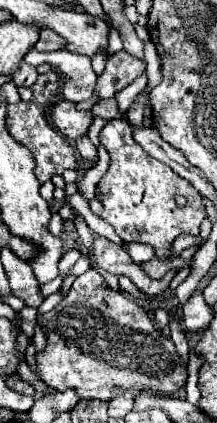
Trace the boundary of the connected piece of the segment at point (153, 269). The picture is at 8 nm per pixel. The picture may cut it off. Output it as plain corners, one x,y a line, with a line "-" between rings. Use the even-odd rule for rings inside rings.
154,256
149,262
141,264
141,268
147,273
147,275
153,279
162,278
170,269
173,268
191,268
193,266
193,260
191,262
185,262
180,256
174,257
171,260
163,261

